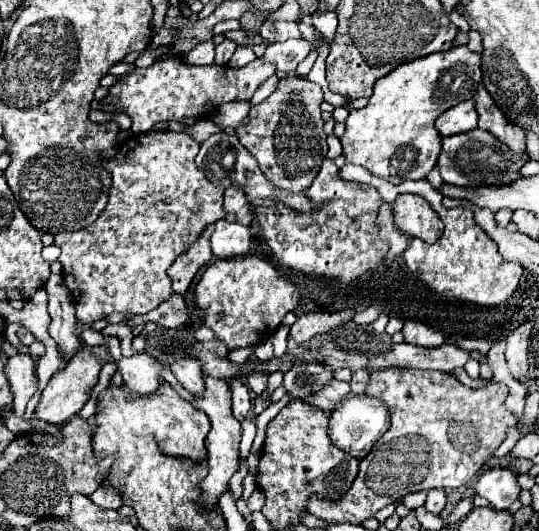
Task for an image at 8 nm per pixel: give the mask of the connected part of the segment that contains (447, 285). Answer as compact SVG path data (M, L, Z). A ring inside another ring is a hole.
M346 164L340 168L340 176L344 180L373 186L381 198L388 203L392 203L402 193L421 195L438 213L440 220L444 222L444 234L438 240L438 244L430 246L422 240L412 238L408 250L404 252L404 260L406 260L410 272L416 274L416 278L420 278L422 282L426 282L434 292L452 296L452 298L460 298L460 300L468 300L468 302L476 302L482 306L500 304L514 294L514 290L520 282L520 276L522 276L522 266L518 262L506 262L498 254L498 246L494 244L494 240L490 240L490 236L486 236L486 232L482 232L482 228L478 228L470 208L458 206L458 208L446 210L442 206L442 194L427 179L405 180L394 186L383 178L372 176L364 167L353 164Z

